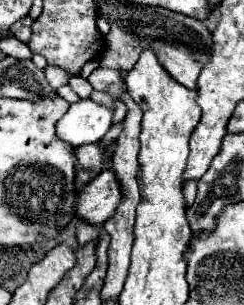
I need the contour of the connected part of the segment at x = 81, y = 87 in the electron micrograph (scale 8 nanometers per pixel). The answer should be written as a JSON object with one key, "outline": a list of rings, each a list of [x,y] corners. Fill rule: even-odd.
{"outline":[[[71,77],[71,79],[69,79],[69,85],[71,85],[71,89],[73,89],[81,99],[89,99],[89,95],[91,95],[91,91],[93,91],[93,87],[89,85],[89,81],[83,79],[83,77]]]}

